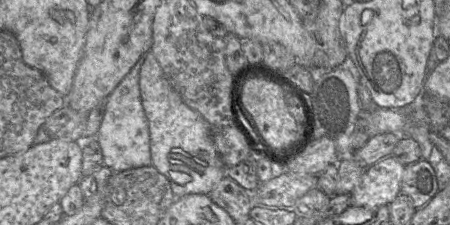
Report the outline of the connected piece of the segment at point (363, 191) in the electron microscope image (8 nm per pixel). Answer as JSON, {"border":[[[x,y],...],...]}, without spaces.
{"border":[[[394,156],[381,159],[366,168],[350,193],[351,206],[377,209],[390,205],[400,194],[405,166]]]}

